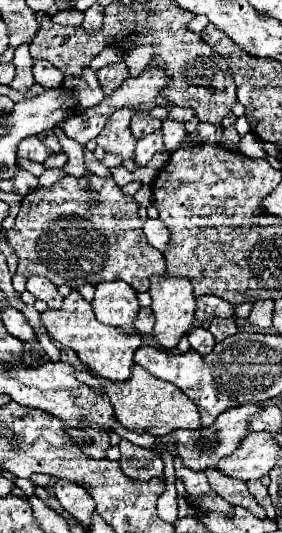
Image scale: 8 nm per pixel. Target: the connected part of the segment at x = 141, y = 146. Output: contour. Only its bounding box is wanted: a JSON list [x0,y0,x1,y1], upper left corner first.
[134,130,164,166]

